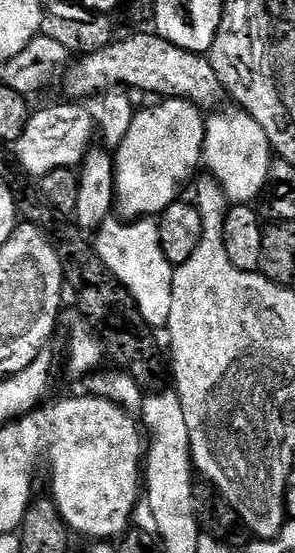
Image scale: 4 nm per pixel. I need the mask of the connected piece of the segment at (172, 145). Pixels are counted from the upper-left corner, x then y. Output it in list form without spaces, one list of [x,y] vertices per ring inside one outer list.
[[[163,99],[152,109],[136,112],[132,127],[124,143],[117,150],[115,166],[115,200],[117,213],[124,222],[140,218],[158,218],[180,196],[179,189],[187,185],[187,180],[203,165],[203,144],[207,123],[204,114],[193,103]]]

